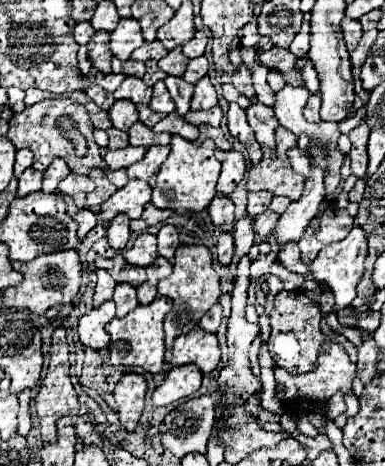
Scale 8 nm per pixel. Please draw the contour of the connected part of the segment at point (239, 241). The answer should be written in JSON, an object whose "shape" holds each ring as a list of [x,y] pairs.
{"shape":[[[243,216],[235,222],[235,232],[233,232],[233,238],[235,238],[235,256],[233,256],[233,262],[231,262],[231,268],[235,268],[235,264],[239,262],[241,256],[249,254],[249,248],[253,246],[253,240],[255,240],[255,232],[253,232],[253,226],[251,226],[251,216]]]}

